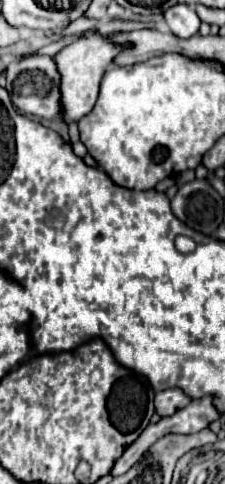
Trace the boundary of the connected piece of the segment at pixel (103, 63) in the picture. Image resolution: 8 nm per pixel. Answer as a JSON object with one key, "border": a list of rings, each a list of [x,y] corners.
{"border":[[[93,31],[89,35],[79,37],[77,41],[69,43],[67,47],[63,47],[57,55],[57,67],[61,73],[61,95],[63,95],[63,121],[79,121],[83,115],[87,115],[99,95],[99,85],[101,79],[107,71],[107,67],[113,65],[113,59],[121,53],[129,49],[129,43],[111,43],[109,39],[105,39],[101,33]]]}

